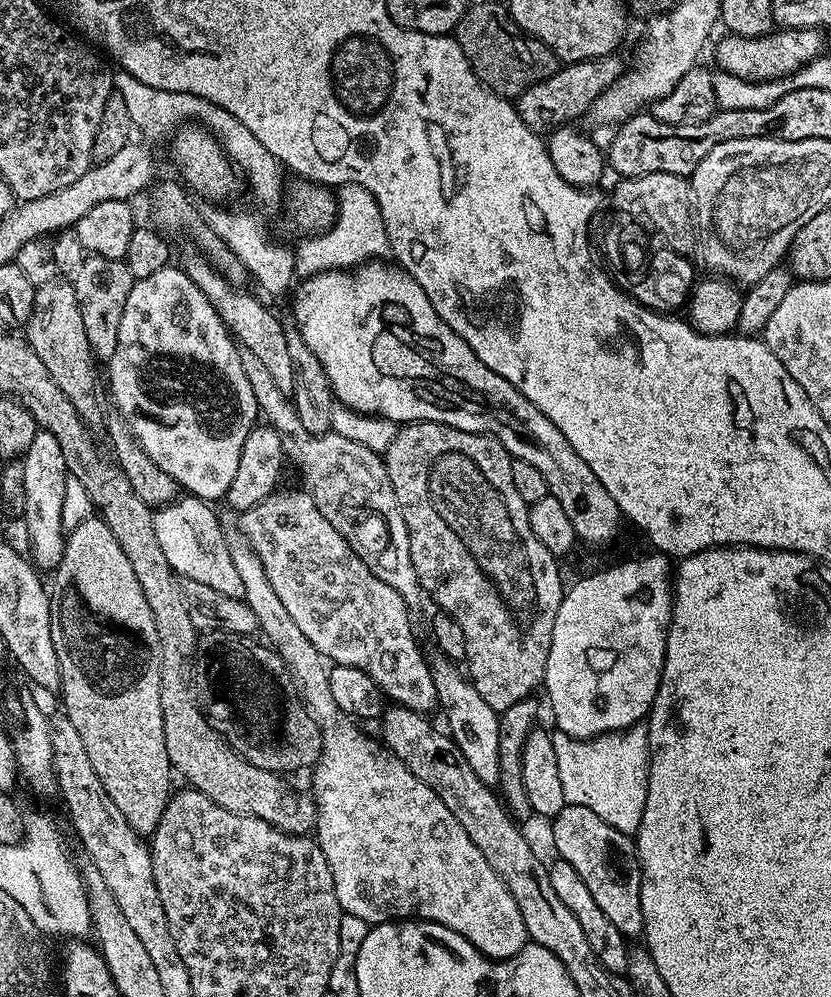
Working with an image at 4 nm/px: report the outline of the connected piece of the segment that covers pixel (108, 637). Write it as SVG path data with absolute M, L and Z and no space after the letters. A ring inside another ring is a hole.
M89 518L67 533L64 541L64 553L51 573L48 605L50 606L50 638L54 638L54 651L58 653L58 670L60 671L59 699L64 699L63 715L70 718L70 722L78 730L82 743L86 746L86 754L90 763L94 765L94 774L98 774L98 782L102 782L106 794L118 806L118 811L126 822L140 837L151 837L158 822L168 805L168 798L173 791L174 769L170 758L166 754L166 738L162 730L162 694L160 693L160 647L158 646L158 630L154 626L154 614L150 614L150 605L146 602L146 594L142 594L142 586L138 586L138 578L134 578L134 566L130 566L130 558L126 558L122 546L118 546L118 538L114 538L110 526L99 518Z

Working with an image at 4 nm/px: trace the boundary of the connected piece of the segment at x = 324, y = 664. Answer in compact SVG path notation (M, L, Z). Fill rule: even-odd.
M229 527L225 531L224 537L226 538L226 546L230 548L230 559L234 562L238 575L242 577L242 590L244 591L242 599L245 604L250 606L250 610L254 610L257 629L261 633L264 631L268 635L266 637L267 643L282 658L282 662L286 662L286 666L296 683L296 688L300 691L300 697L306 706L306 710L316 719L316 725L320 727L322 746L324 748L320 751L320 756L316 759L315 765L310 772L310 775L312 775L312 789L310 789L310 792L316 801L314 839L320 845L322 854L326 854L326 862L330 862L330 874L334 878L334 894L338 894L341 913L348 913L357 918L362 918L369 926L390 924L413 918L429 920L435 924L446 926L458 934L462 934L462 938L469 940L483 956L487 956L493 962L503 962L509 960L512 956L517 956L530 941L528 931L526 930L526 922L522 922L522 913L518 911L518 902L514 902L514 898L510 898L510 890L506 890L502 878L498 878L498 874L494 874L494 870L490 870L490 862L486 862L486 858L482 858L482 850L478 850L478 846L474 846L474 842L470 842L470 834L466 834L466 830L462 830L462 825L458 822L458 818L454 818L454 814L450 814L450 810L446 810L446 802L442 802L442 798L438 798L438 794L434 794L434 790L430 790L430 786L426 786L426 782L414 778L414 774L410 774L410 770L398 757L392 755L387 748L381 746L375 739L372 741L360 729L363 727L353 717L343 712L338 706L338 702L334 702L334 697L330 694L329 660L319 652L314 646L314 642L310 642L310 638L306 638L306 634L302 634L302 630L298 630L298 625L295 624L294 618L290 618L286 606L282 606L282 601L278 599L278 594L274 594L274 586L270 586L270 578L266 578L266 570L262 570L262 562L258 558L256 551L250 546L250 542L240 533L239 527Z

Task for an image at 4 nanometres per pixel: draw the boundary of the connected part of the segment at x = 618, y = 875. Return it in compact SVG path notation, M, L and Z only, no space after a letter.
M565 803L564 808L557 816L551 817L552 824L552 844L556 847L555 855L559 859L570 862L574 870L578 870L582 882L586 882L590 895L594 902L598 902L598 907L606 913L606 918L618 926L620 933L625 938L643 937L644 919L642 918L642 906L640 905L640 860L636 857L636 845L633 837L622 834L610 826L610 822L602 822L594 810L586 810L586 806L574 806Z

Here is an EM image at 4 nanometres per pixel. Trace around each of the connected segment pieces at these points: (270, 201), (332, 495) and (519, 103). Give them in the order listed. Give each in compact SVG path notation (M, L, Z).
M123 70L115 73L114 90L122 94L122 99L126 101L133 125L139 131L141 128L148 136L160 136L168 131L171 133L189 122L199 122L214 133L216 139L223 144L228 159L241 173L244 171L248 175L248 188L252 191L252 204L257 213L248 208L241 212L227 212L224 206L208 206L208 209L205 207L202 212L204 222L210 226L210 230L214 230L214 234L218 234L218 238L222 238L222 242L226 242L226 246L230 246L230 250L234 250L245 273L261 288L261 293L269 292L272 296L280 296L288 287L291 289L298 276L295 251L271 240L267 230L260 225L260 216L272 216L275 212L277 215L286 192L285 173L274 154L270 154L270 150L266 150L266 146L262 146L262 142L258 142L258 138L254 138L254 134L250 134L250 130L246 130L246 126L242 126L242 122L234 118L234 114L222 110L222 106L214 106L214 102L206 98L198 98L189 92L154 90L146 86L146 82L138 82L134 74Z
M241 347L240 357L250 390L254 390L259 415L271 428L278 430L285 457L304 479L303 491L314 498L314 506L318 506L322 518L326 518L326 522L330 522L330 526L348 540L368 569L388 586L394 586L409 609L416 610L422 597L420 579L410 558L410 534L406 530L394 486L390 486L390 474L384 465L383 455L358 442L350 442L350 438L342 438L331 430L323 434L306 430L298 419L290 396L278 390L272 375L262 366L257 355Z
M613 54L565 63L554 74L550 74L550 78L530 86L518 97L515 101L516 113L522 122L526 122L526 126L530 126L530 130L541 134L571 125L583 112L587 113L598 96L625 72L626 64L618 57Z

